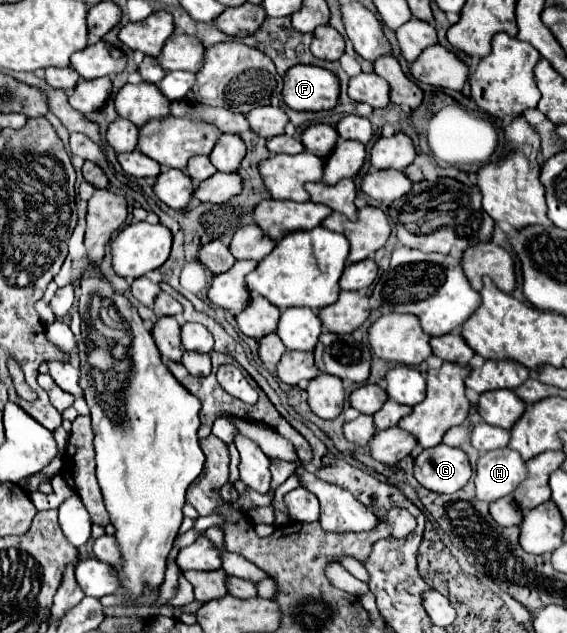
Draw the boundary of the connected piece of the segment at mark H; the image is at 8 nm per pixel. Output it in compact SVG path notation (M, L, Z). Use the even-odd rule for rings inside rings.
M504 447L482 453L476 463L476 499L496 501L510 495L526 479L526 465L520 453Z

